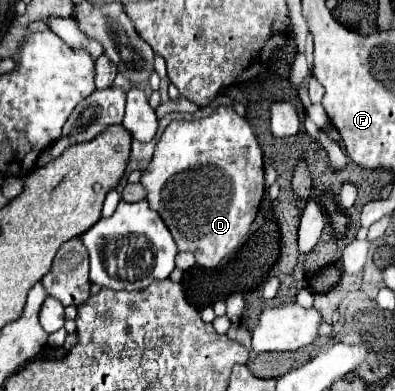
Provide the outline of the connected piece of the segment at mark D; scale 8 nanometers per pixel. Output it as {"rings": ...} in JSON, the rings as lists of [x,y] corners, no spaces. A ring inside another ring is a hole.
{"rings":[[[220,106],[208,118],[170,122],[140,182],[148,190],[150,208],[162,216],[178,250],[190,250],[196,256],[198,266],[216,268],[248,238],[250,224],[254,222],[266,192],[264,170],[262,150],[248,120],[238,116],[230,106]]]}

